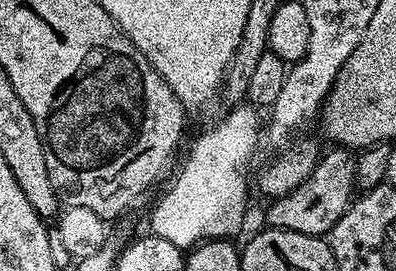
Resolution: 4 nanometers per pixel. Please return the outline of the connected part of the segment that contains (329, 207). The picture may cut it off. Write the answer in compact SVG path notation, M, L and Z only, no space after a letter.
M347 149L331 150L335 151L329 152L328 155L326 152L313 169L313 173L309 173L309 177L305 181L301 181L301 185L297 185L297 189L293 189L293 193L289 193L285 197L274 199L270 202L269 206L271 208L267 211L266 223L268 228L280 227L293 233L305 233L306 235L323 237L330 233L333 225L337 225L337 221L347 212L347 208L351 206L353 196L357 191L355 173L356 156Z

